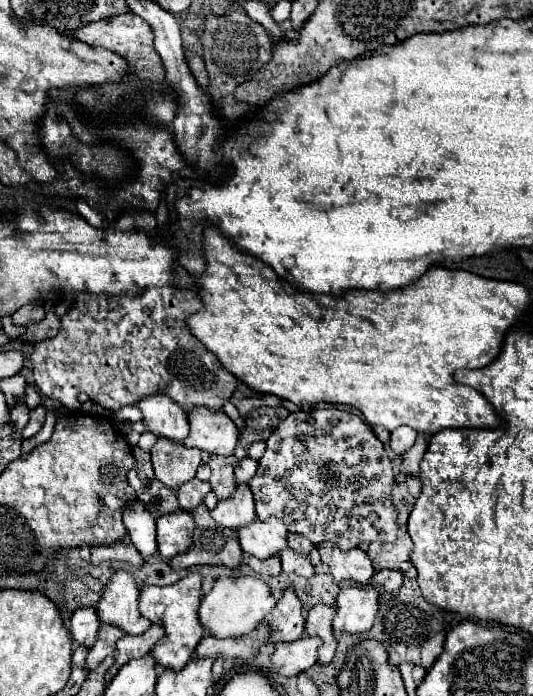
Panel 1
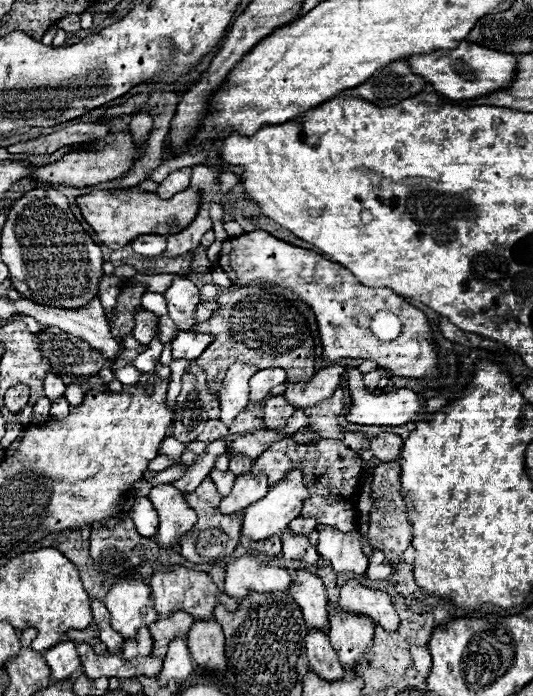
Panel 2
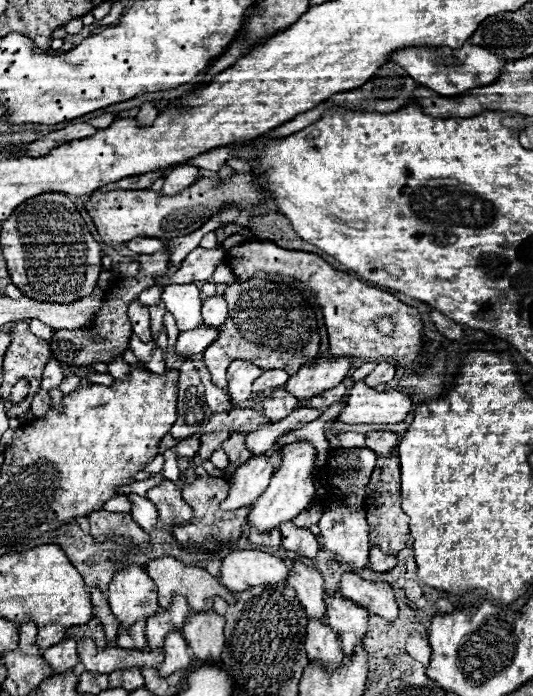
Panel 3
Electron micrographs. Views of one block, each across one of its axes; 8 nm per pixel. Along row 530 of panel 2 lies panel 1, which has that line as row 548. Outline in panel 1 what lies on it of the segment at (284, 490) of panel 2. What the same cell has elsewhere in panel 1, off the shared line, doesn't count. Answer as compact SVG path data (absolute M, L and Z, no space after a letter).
M278 518L254 520L254 524L246 524L238 528L238 540L246 554L266 560L280 550L286 548L286 526Z

